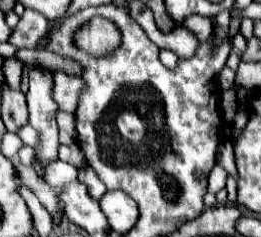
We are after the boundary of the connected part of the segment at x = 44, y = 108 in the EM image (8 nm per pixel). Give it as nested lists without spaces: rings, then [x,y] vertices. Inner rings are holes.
[[[29,67],[29,91],[27,91],[27,107],[29,107],[29,125],[39,135],[39,145],[35,147],[35,163],[33,169],[43,179],[45,167],[57,161],[59,149],[59,131],[55,123],[55,101],[51,99],[53,77],[49,73],[41,73],[37,67]]]

